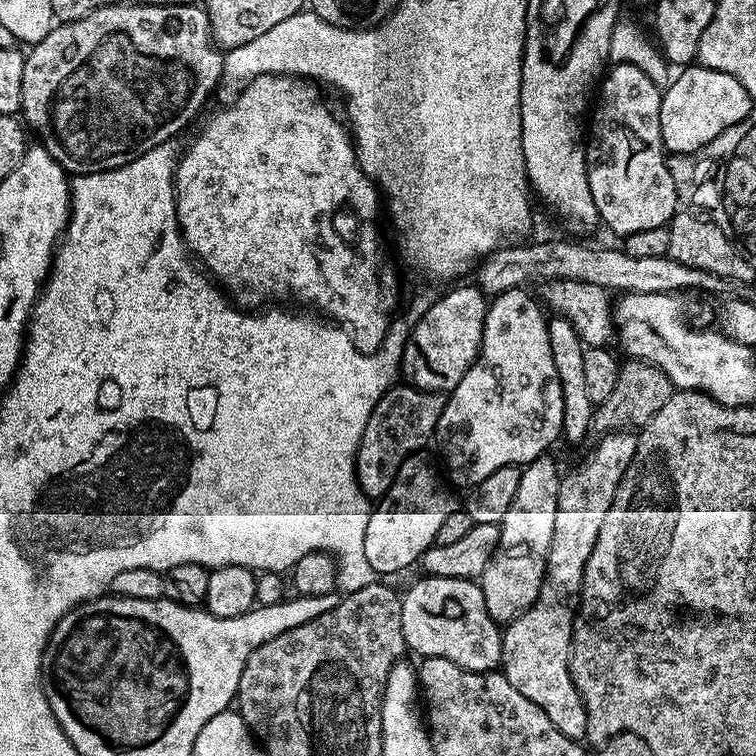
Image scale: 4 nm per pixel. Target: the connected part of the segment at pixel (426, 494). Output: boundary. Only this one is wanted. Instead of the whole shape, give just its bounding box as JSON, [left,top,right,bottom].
[363,456,460,575]

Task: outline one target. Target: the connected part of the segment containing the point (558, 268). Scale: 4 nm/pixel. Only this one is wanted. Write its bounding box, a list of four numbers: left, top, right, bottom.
[475,240,721,296]

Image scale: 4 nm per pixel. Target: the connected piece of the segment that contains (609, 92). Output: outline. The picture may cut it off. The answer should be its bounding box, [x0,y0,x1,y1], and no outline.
[586,64,678,238]

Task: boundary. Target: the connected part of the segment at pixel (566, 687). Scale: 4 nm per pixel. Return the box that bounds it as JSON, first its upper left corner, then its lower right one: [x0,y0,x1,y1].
[500,431,637,742]

